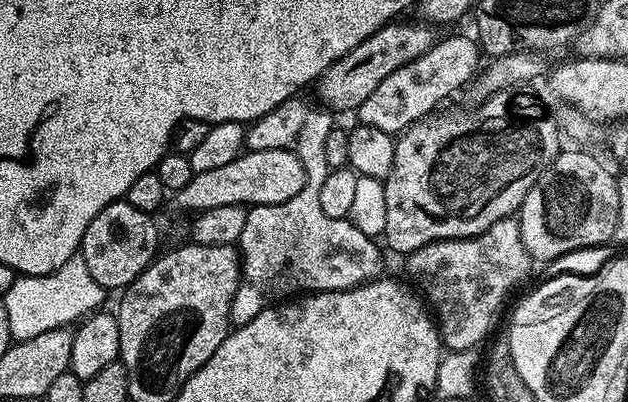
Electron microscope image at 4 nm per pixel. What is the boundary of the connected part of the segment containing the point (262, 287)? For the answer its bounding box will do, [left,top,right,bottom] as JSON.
[231,95,385,327]

